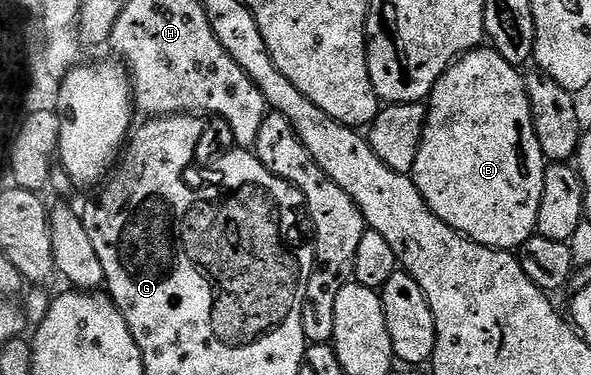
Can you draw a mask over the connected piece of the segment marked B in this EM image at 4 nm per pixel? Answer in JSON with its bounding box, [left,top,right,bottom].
[411,48,547,252]

